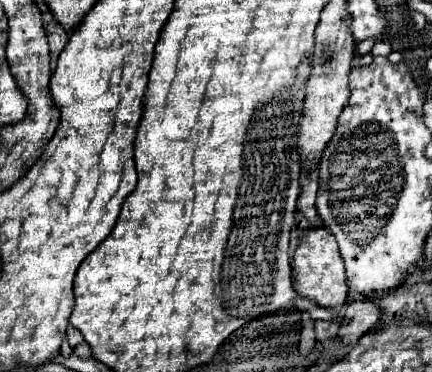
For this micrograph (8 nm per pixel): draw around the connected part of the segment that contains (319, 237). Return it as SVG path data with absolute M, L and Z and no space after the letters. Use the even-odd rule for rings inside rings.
M325 227L307 229L307 233L299 237L299 245L295 249L291 269L293 269L293 283L295 283L297 295L315 301L319 307L335 309L335 311L339 311L343 301L347 301L347 281L345 281L343 259L337 251L335 237Z

